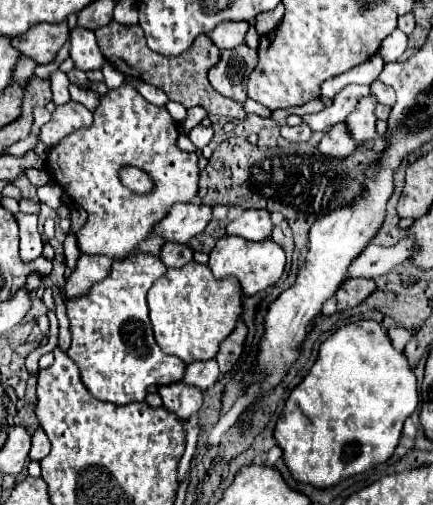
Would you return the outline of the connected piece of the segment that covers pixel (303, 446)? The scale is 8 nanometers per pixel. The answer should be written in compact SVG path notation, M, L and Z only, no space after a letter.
M359 320L341 326L321 344L317 362L305 380L291 392L285 404L283 418L275 428L275 440L283 448L285 464L295 480L317 488L335 486L353 474L387 462L397 448L405 418L415 412L417 404L417 378L407 362L407 356L393 348L387 330L381 328L379 322Z

